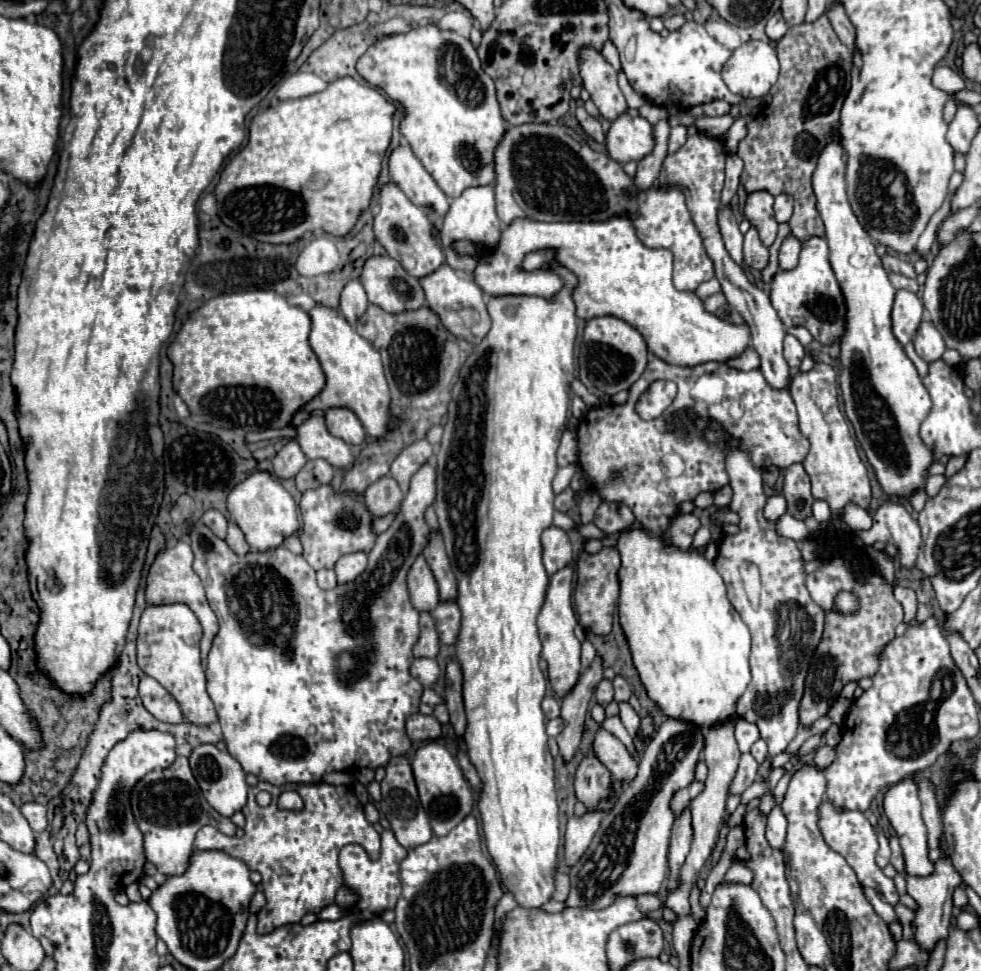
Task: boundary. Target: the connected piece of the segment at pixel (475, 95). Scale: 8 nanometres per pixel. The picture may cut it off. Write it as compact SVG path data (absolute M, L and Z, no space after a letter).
M435 24L417 26L407 34L395 34L391 38L377 40L357 62L357 72L395 102L405 108L405 120L401 122L401 134L409 142L415 156L425 170L433 176L437 186L449 196L457 198L469 186L495 184L495 160L493 152L505 134L505 118L501 114L495 84L483 72L477 50L473 44L457 32L443 32Z

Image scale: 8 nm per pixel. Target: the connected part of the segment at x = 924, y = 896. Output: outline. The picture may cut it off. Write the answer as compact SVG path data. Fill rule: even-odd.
M943 858L939 862L935 862L935 872L927 878L915 878L915 876L909 876L907 872L903 872L905 880L907 880L907 894L911 894L917 904L919 904L919 910L915 914L915 942L917 946L931 954L935 944L939 940L945 940L947 938L947 932L949 932L949 918L951 918L951 910L953 910L953 888L961 884L961 876L957 874L957 870L953 868L951 860L949 858Z

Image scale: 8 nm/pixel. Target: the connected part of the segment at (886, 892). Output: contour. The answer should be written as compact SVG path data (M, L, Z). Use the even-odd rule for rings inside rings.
M823 800L821 808L819 808L819 828L821 828L821 834L825 838L825 842L837 852L841 854L847 864L855 870L861 886L865 888L873 888L881 894L881 898L891 904L891 906L897 906L899 902L899 894L895 890L895 884L891 878L887 878L883 874L883 870L875 864L875 854L879 850L879 844L877 844L877 836L875 836L875 830L873 826L869 824L869 820L865 818L863 812L857 812L857 810L843 810L843 812L837 812L829 800Z

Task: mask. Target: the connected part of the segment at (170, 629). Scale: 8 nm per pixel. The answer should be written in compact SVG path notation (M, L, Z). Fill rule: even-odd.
M185 604L147 606L139 622L137 664L147 676L155 678L167 692L171 692L177 698L183 716L191 724L209 726L217 720L217 712L205 690L207 676L201 662L199 640L201 640L201 624L193 616L189 606Z

